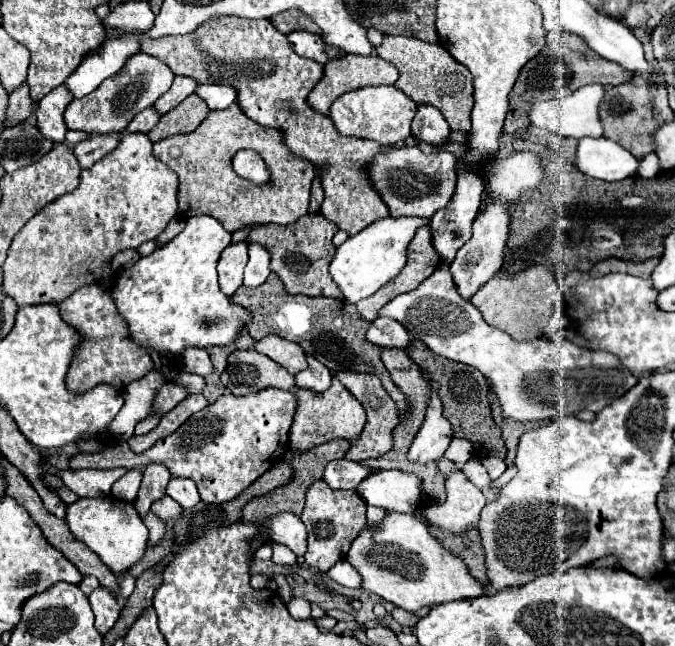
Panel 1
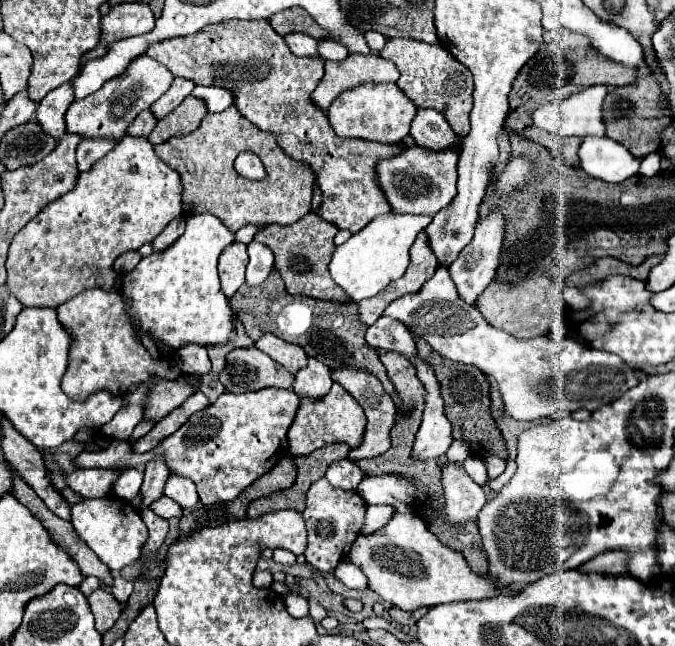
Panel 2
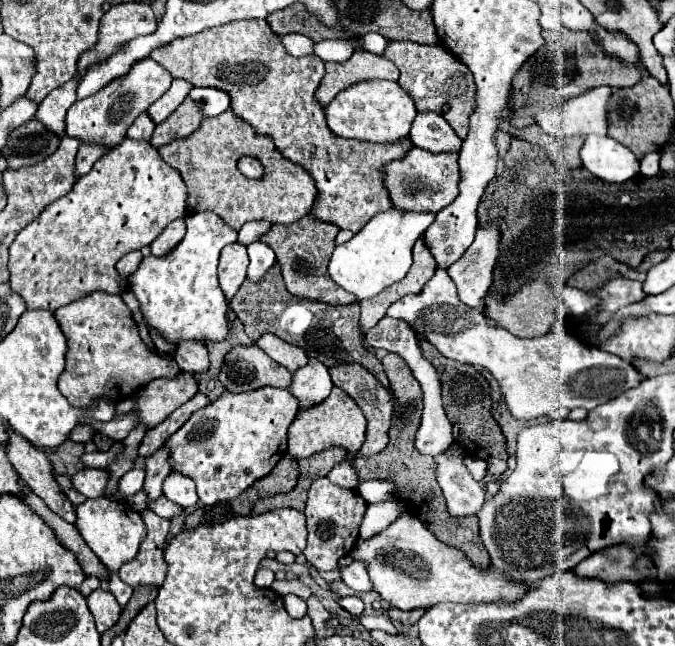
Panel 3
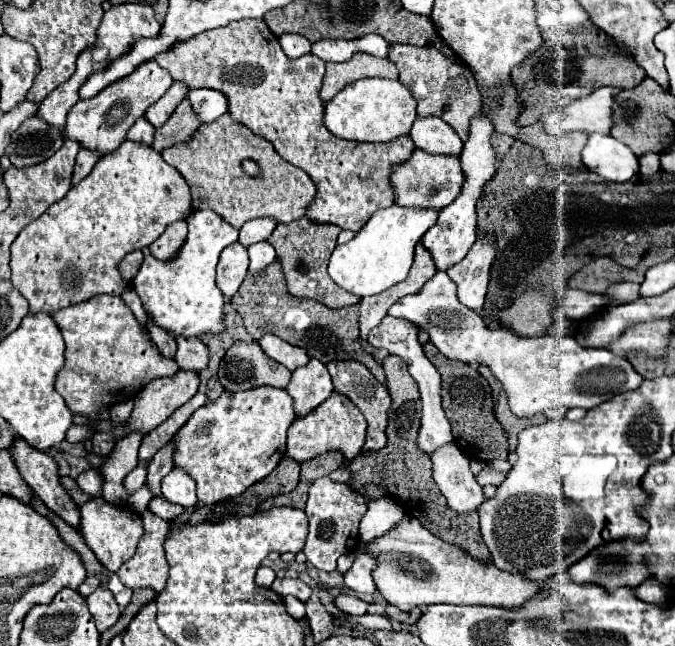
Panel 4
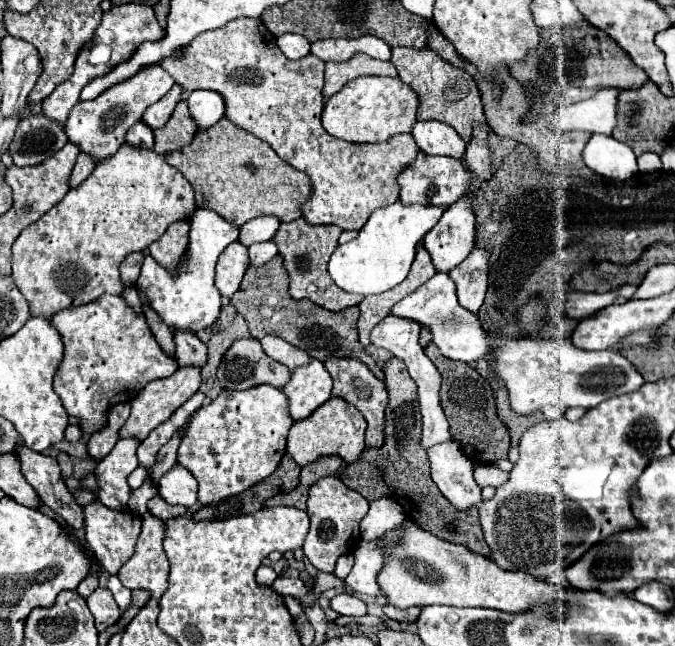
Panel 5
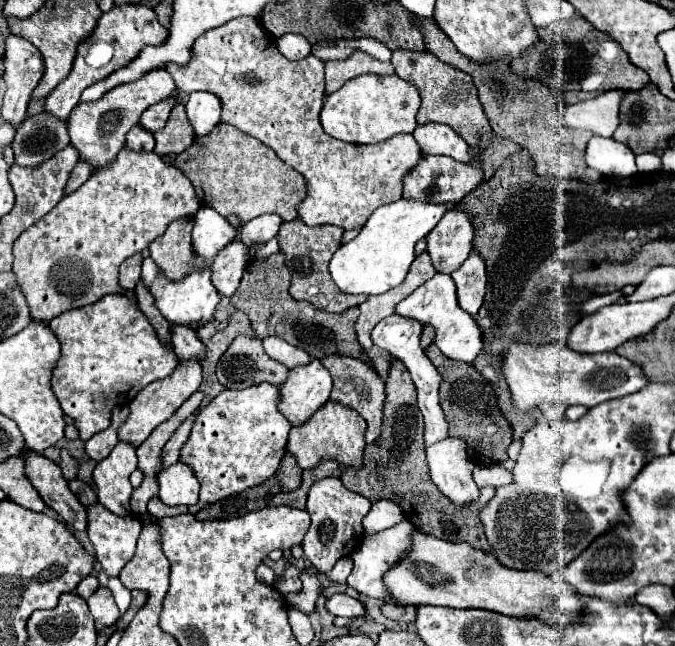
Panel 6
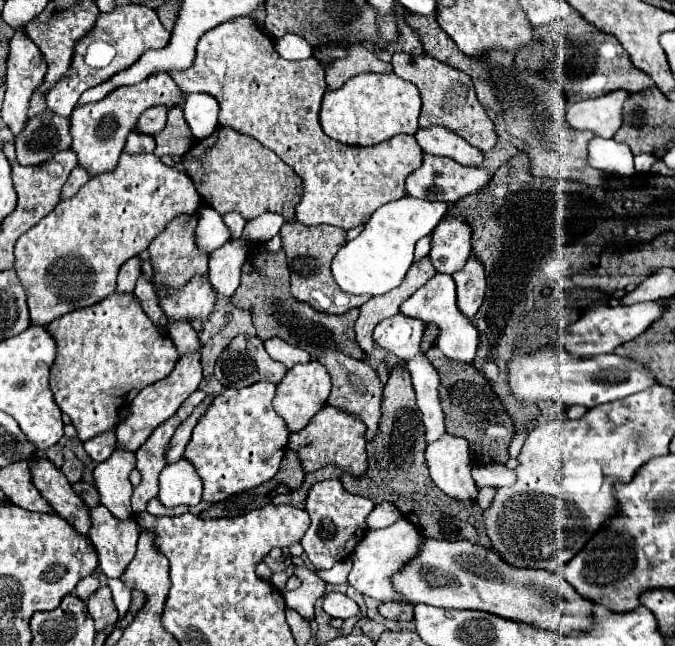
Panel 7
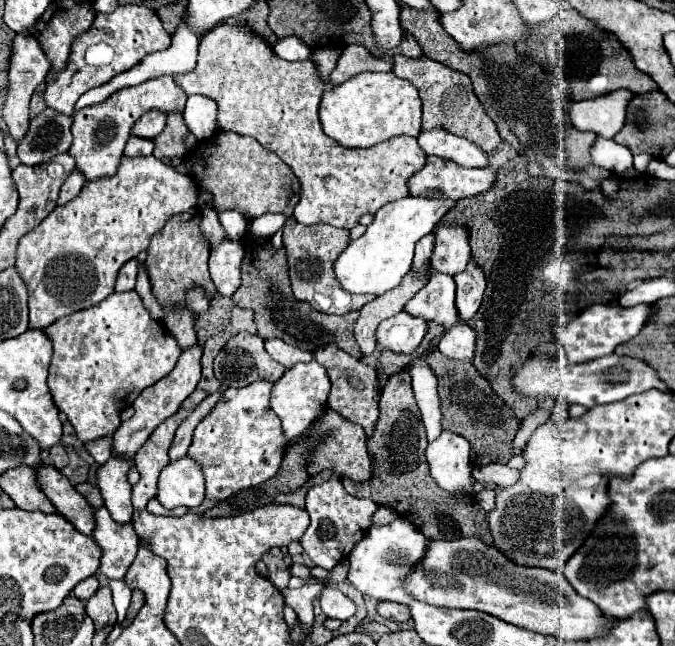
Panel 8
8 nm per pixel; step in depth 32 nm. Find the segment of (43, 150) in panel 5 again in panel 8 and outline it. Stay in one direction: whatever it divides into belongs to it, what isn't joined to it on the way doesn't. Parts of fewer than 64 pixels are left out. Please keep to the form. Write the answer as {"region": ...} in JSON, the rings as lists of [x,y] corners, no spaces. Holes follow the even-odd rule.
{"region":[[[46,108],[32,122],[26,138],[18,144],[22,164],[36,166],[48,162],[56,154],[64,154],[72,144],[72,116],[64,116]]]}

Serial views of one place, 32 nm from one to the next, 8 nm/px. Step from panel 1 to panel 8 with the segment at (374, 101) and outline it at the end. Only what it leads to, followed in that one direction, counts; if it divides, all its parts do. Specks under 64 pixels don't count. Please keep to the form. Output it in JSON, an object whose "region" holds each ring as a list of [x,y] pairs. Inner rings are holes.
{"region":[[[394,72],[388,74],[356,74],[344,84],[326,88],[320,102],[320,122],[324,132],[344,148],[370,148],[394,136],[418,136],[422,124],[422,102],[418,90],[398,78]]]}

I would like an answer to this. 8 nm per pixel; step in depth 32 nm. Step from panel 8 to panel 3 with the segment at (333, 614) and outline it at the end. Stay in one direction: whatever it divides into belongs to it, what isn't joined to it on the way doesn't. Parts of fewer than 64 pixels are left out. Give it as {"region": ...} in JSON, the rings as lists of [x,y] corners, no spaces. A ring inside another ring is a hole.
{"region":[[[344,596],[344,598],[338,600],[338,604],[340,604],[346,612],[350,612],[352,616],[360,616],[360,614],[364,612],[364,602],[362,602],[360,598],[356,598],[356,596]]]}

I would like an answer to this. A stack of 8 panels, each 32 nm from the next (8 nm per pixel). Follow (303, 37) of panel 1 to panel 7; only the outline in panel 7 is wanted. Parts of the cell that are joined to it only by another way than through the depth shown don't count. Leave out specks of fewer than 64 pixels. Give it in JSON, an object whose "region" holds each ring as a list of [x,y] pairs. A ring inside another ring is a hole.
{"region":[[[286,34],[282,38],[276,40],[274,48],[276,52],[284,58],[284,60],[304,60],[312,56],[312,48],[308,44],[304,44],[306,40],[302,36],[296,34]]]}

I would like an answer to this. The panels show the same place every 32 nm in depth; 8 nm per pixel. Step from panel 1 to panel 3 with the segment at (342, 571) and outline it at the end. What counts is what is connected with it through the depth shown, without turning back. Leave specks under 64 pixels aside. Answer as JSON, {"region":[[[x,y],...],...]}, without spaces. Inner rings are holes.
{"region":[[[354,560],[350,566],[340,568],[340,574],[342,574],[342,582],[346,586],[350,586],[352,590],[356,590],[356,592],[370,592],[372,590],[372,582],[370,582],[368,570],[366,570],[366,562]]]}

